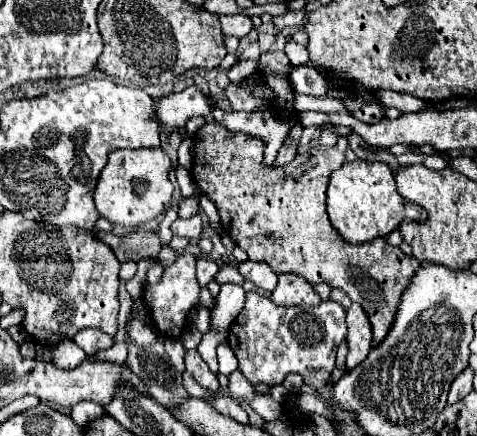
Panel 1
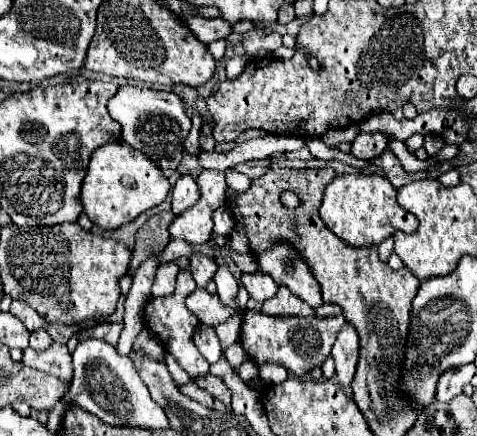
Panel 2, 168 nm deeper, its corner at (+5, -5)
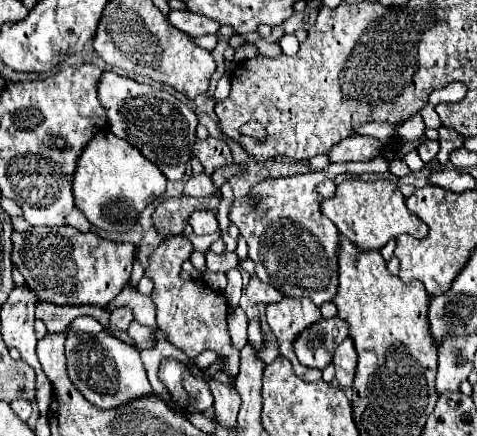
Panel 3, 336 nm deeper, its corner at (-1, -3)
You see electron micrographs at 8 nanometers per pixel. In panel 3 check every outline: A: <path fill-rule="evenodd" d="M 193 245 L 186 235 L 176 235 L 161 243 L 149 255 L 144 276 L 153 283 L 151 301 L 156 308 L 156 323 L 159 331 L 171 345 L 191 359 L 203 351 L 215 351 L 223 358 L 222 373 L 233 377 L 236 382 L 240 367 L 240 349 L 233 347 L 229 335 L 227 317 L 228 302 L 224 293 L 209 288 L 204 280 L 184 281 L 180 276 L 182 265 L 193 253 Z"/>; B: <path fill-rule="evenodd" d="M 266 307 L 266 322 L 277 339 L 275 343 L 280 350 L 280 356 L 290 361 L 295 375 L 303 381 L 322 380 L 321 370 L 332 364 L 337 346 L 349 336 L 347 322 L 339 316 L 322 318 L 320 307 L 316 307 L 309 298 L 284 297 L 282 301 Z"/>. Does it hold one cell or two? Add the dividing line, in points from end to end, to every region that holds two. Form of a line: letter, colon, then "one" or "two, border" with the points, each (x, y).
A: one
B: two, border (321, 317), (308, 326), (293, 343), (293, 352), (296, 358), (305, 366), (320, 370)

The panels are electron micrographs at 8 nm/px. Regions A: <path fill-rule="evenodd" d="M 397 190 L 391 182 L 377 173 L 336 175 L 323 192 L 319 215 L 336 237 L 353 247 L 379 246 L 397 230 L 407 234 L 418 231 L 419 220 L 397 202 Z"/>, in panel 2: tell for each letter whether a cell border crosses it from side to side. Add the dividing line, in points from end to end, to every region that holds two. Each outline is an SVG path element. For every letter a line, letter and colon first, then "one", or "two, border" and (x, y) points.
A: one

